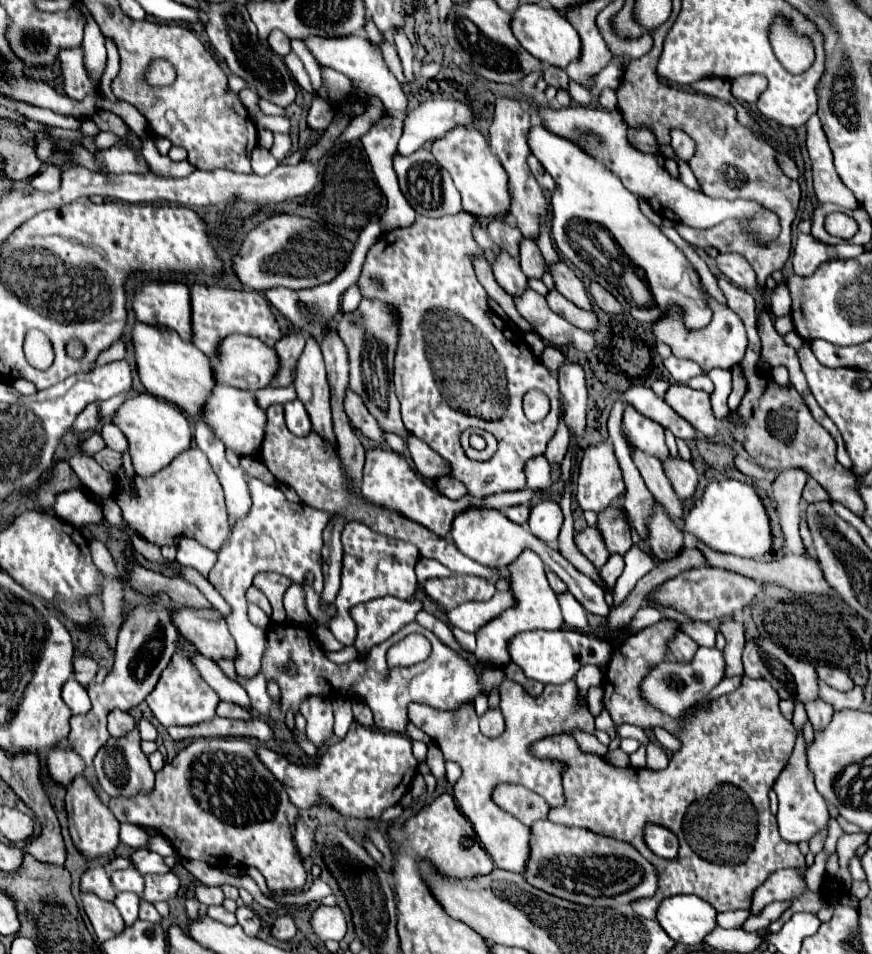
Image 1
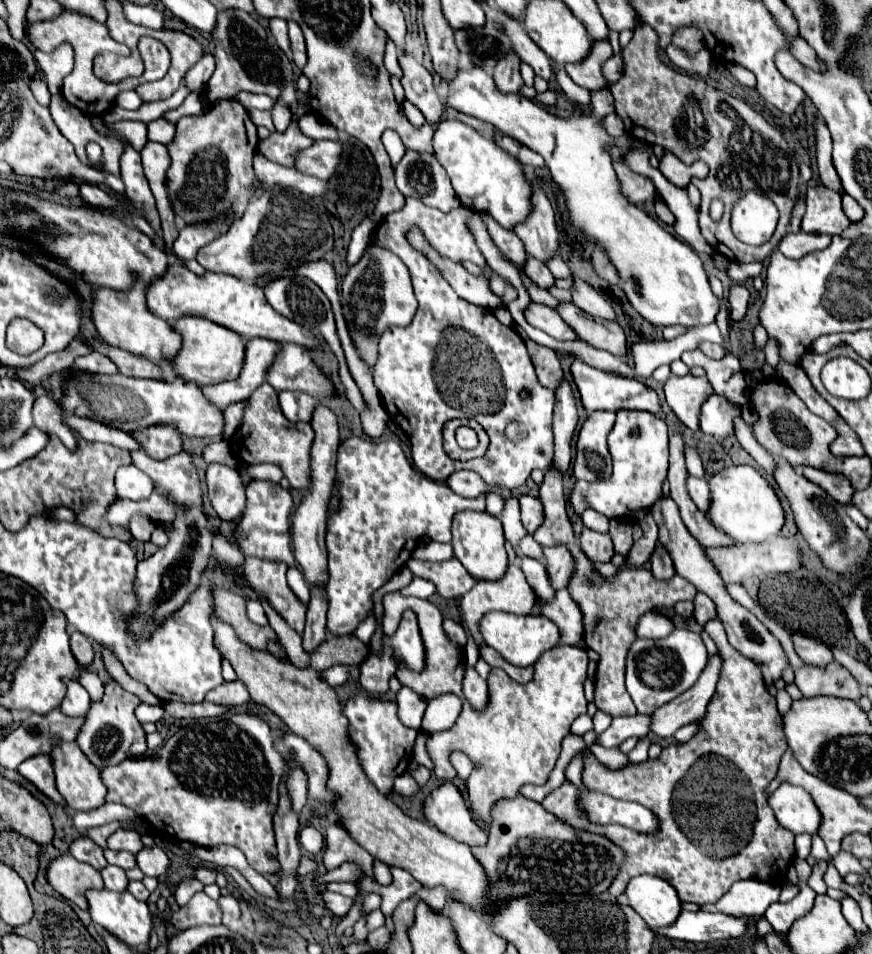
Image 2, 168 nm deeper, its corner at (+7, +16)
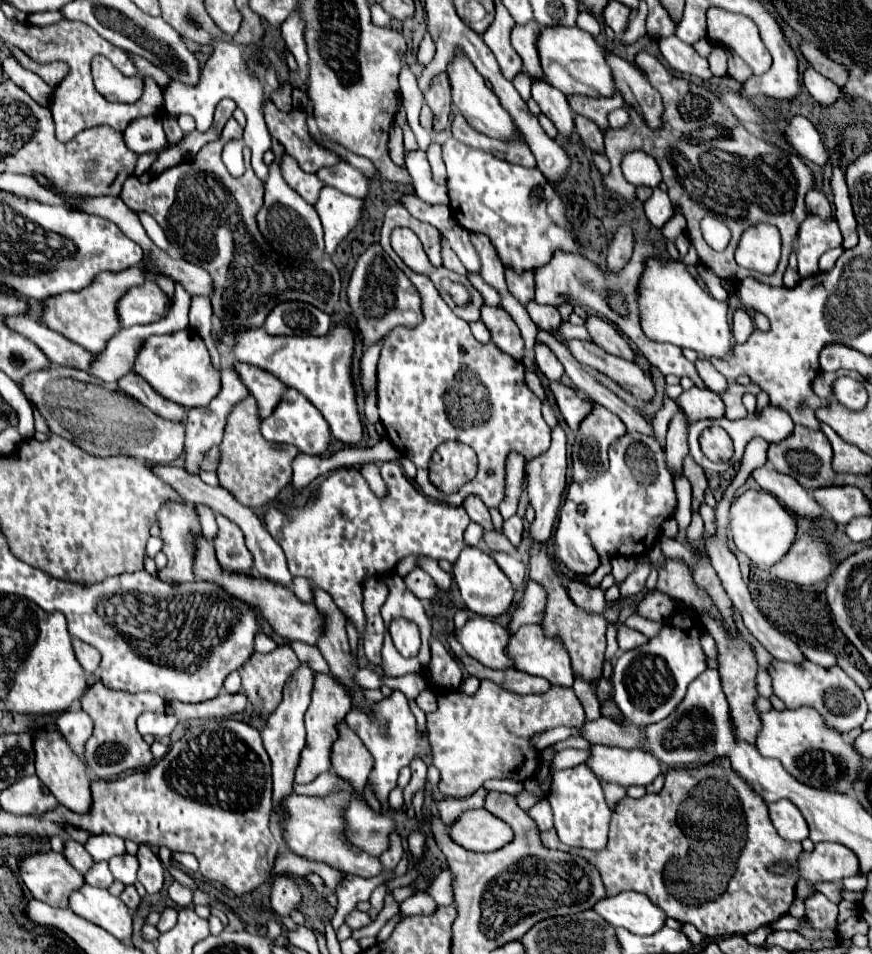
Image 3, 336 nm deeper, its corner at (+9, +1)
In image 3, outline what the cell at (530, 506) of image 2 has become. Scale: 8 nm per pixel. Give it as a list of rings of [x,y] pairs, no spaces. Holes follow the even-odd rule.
[[[513,515],[511,519],[503,521],[503,535],[513,543],[519,545],[521,535],[523,535],[523,519],[519,515]]]

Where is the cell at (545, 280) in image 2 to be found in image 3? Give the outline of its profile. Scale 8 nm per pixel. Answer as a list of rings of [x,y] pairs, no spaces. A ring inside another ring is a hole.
[[[531,301],[527,307],[527,313],[533,319],[533,323],[547,333],[555,333],[555,327],[561,325],[561,317],[555,307],[543,307],[543,305],[537,305],[535,301]]]

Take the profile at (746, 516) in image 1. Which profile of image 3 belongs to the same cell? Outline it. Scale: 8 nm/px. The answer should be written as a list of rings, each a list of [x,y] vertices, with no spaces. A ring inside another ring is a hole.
[[[745,491],[733,505],[731,505],[731,537],[739,551],[743,551],[753,563],[763,567],[773,567],[777,561],[785,557],[789,547],[797,537],[797,521],[795,517],[777,501],[775,495],[765,491]]]

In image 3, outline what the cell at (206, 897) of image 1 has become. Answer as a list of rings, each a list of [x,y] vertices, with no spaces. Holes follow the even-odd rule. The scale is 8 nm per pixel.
[[[167,907],[167,909],[163,909],[163,913],[161,913],[161,919],[157,921],[157,929],[159,929],[159,933],[165,933],[165,931],[169,931],[171,927],[175,927],[175,923],[177,923],[177,909],[175,907]]]

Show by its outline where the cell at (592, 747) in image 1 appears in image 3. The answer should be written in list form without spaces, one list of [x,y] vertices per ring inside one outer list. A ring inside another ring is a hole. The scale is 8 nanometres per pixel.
[[[543,799],[539,803],[535,803],[531,809],[529,809],[529,815],[533,817],[533,821],[537,823],[537,827],[541,831],[547,831],[553,827],[553,813],[551,813],[551,807],[549,807],[549,801]]]

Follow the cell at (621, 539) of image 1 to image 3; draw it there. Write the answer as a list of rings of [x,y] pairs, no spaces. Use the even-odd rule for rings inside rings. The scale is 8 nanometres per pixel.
[[[571,579],[567,585],[567,595],[569,599],[573,599],[573,603],[577,607],[581,607],[587,613],[603,613],[605,605],[605,593],[599,587],[587,587],[583,583],[579,583],[577,579]]]

